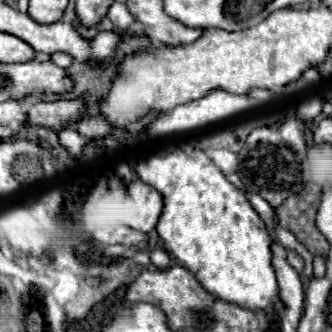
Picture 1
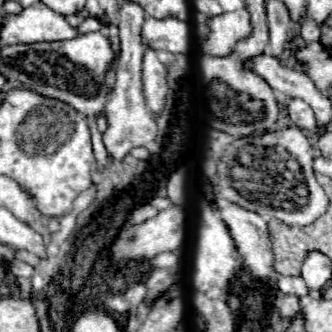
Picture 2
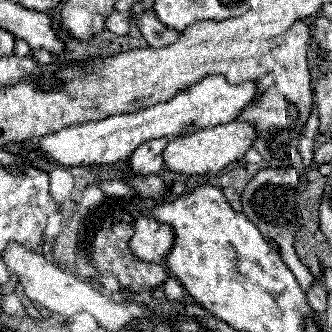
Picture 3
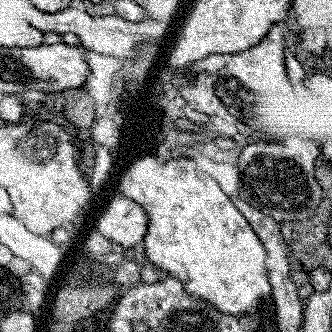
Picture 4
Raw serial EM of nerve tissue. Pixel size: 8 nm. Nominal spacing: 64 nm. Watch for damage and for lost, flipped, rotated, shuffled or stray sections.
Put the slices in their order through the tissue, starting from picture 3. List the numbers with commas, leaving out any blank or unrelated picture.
3, 1, 4, 2

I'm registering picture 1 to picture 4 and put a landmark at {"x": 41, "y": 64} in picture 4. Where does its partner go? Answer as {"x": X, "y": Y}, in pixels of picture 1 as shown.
{"x": 37, "y": 78}

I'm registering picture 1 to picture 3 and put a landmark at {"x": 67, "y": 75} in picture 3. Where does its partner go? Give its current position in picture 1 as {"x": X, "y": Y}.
{"x": 74, "y": 76}

